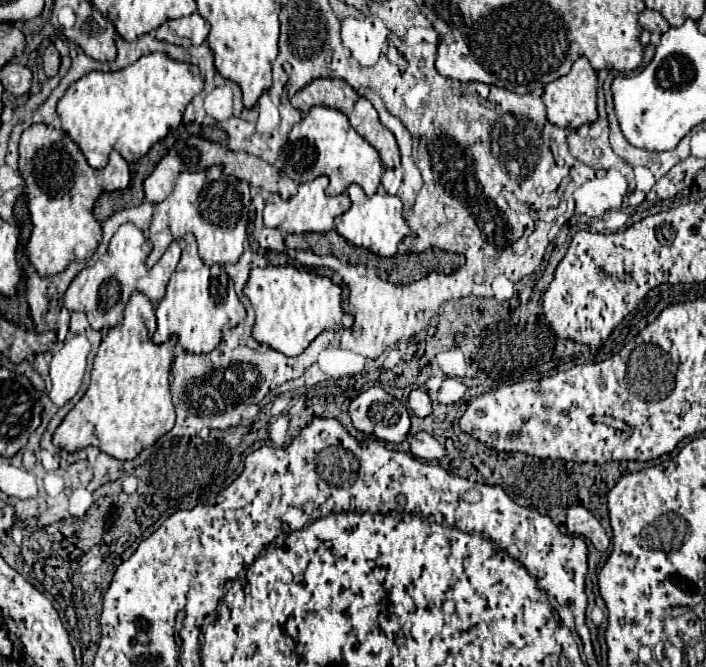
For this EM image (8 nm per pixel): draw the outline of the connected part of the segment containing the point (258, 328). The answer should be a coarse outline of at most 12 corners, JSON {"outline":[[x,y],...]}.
{"outline":[[294,266],[252,268],[252,336],[284,356],[350,328],[342,290]]}

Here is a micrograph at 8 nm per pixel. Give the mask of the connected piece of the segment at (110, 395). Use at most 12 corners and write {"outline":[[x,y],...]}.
{"outline":[[134,292],[58,448],[132,460],[172,430],[177,338]]}

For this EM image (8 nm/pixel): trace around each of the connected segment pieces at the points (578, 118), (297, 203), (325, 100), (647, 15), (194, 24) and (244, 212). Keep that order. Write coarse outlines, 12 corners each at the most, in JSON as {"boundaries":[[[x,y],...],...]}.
{"boundaries":[[[582,56],[544,88],[548,120],[576,130],[598,118],[598,76]],[[328,178],[270,194],[264,224],[288,234],[328,232],[351,206],[326,196]],[[316,78],[292,96],[308,112],[328,106],[344,112],[354,130],[400,166],[394,134],[372,102],[344,80]],[[656,10],[640,14],[640,26],[650,32],[666,32],[670,24]],[[198,12],[164,22],[156,38],[188,48],[202,44],[210,24]],[[182,172],[156,204],[146,266],[194,234],[206,266],[238,262],[250,186]]]}

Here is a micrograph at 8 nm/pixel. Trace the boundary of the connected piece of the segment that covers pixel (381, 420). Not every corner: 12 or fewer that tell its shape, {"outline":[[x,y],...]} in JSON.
{"outline":[[380,386],[354,398],[354,428],[400,444],[408,408]]}

